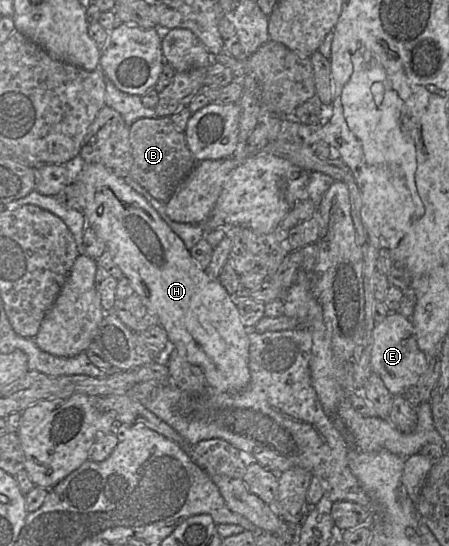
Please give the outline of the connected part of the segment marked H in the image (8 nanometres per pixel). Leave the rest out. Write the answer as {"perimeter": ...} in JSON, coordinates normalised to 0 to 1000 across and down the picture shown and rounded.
{"perimeter":[[[187,297],[165,335],[178,339],[185,361],[183,388],[194,414],[236,445],[252,480],[287,513],[298,537],[350,581],[352,593],[370,606],[379,630],[405,654],[448,674],[461,712],[510,720],[541,714],[557,698],[555,603],[539,592],[523,546],[508,538],[486,513],[468,509],[443,489],[408,441],[330,368],[281,335],[276,326],[258,322],[227,300]]]}

